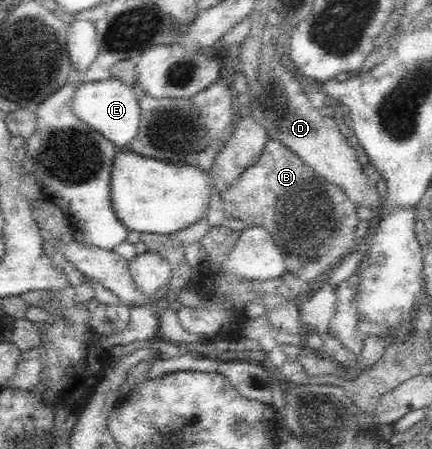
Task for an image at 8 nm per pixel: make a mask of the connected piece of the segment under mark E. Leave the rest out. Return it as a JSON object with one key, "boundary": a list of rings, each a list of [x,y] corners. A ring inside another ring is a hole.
{"boundary":[[[111,77],[99,82],[81,83],[73,95],[71,107],[79,120],[88,124],[92,130],[101,133],[115,146],[129,144],[135,138],[141,122],[141,108],[133,87],[118,78]]]}

